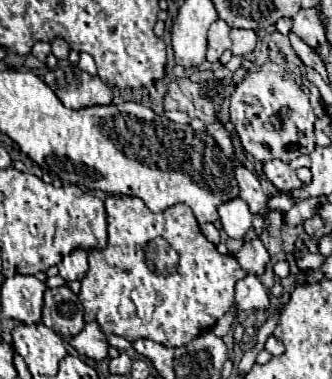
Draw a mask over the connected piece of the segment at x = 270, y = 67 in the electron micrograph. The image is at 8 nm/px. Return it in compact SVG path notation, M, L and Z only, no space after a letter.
M265 62L235 86L231 96L231 122L243 148L259 162L291 162L301 154L311 154L315 148L315 114L309 96L291 78L291 72L275 62Z

